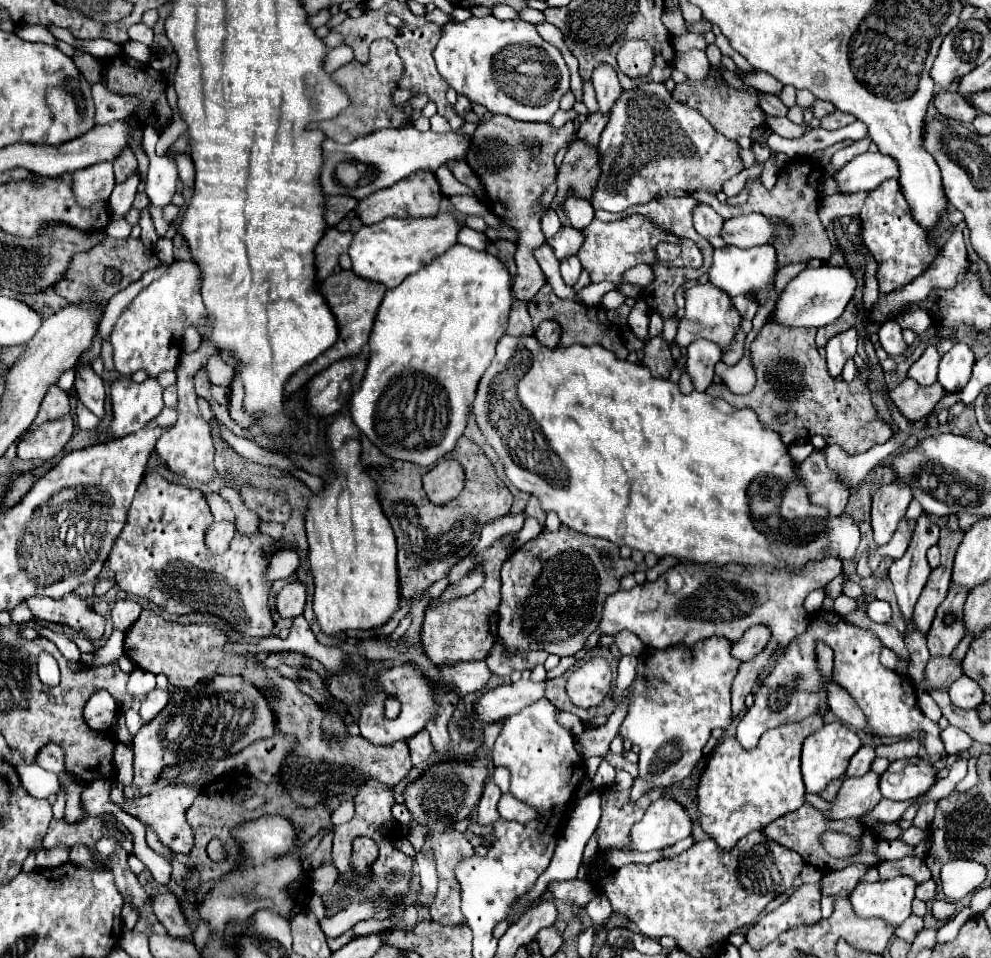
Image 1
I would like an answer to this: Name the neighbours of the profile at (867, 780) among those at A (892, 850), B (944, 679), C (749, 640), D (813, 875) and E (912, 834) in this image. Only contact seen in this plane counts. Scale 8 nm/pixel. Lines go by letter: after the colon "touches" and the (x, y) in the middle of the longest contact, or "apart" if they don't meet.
A: apart
B: apart
C: apart
D: apart
E: apart

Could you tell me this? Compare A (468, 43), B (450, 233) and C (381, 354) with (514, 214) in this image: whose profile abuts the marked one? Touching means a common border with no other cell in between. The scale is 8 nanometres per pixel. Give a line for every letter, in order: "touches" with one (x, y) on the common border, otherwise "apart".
A: touches (520, 120)
B: apart
C: touches (512, 293)

